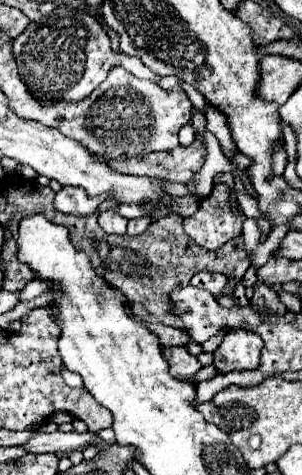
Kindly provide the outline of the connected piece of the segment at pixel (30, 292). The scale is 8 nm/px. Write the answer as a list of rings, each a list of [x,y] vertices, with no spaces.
[[[35,279],[26,285],[26,288],[20,292],[22,300],[30,300],[30,298],[36,298],[40,294],[46,293],[46,290],[51,290],[54,284],[50,281],[42,281]]]

